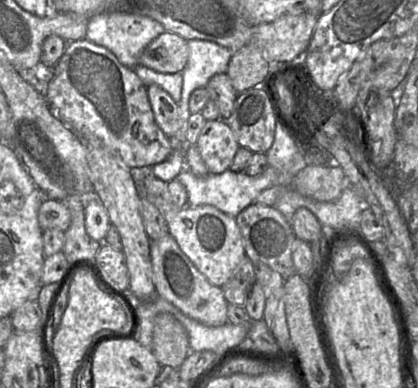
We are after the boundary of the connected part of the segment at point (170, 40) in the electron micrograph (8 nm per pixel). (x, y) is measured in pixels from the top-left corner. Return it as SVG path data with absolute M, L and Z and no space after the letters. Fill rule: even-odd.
M164 31L145 47L138 65L159 73L182 73L188 55L187 41L175 33Z

